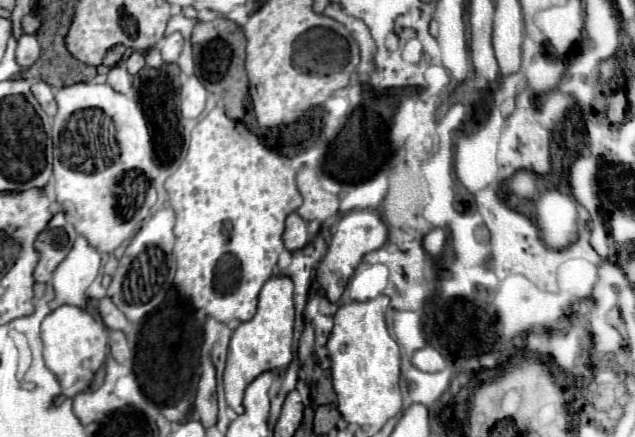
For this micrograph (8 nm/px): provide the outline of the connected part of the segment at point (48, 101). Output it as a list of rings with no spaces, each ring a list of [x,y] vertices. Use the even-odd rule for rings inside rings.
[[[38,80],[32,84],[32,94],[34,98],[40,102],[42,110],[48,114],[48,116],[54,116],[56,114],[56,100],[54,100],[54,94],[52,94],[52,86]]]

